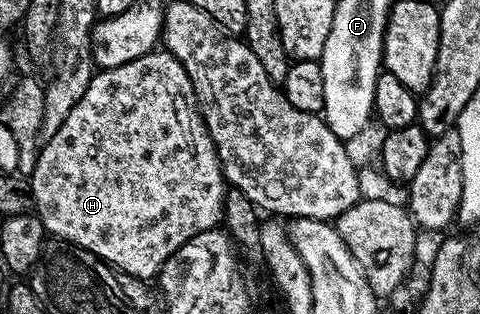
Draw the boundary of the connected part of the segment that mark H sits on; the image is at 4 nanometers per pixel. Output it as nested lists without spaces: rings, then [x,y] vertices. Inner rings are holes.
[[[153,50],[146,53],[144,57],[126,62],[125,65],[117,68],[97,71],[92,77],[90,86],[86,86],[86,94],[78,98],[78,106],[74,106],[74,110],[70,110],[70,115],[66,117],[66,122],[62,122],[58,134],[47,137],[43,141],[30,181],[35,215],[40,217],[40,221],[44,224],[44,231],[49,237],[65,240],[68,244],[77,244],[79,248],[85,248],[99,260],[112,265],[113,269],[119,270],[125,277],[132,276],[128,278],[135,278],[140,282],[148,282],[151,276],[153,279],[166,262],[166,258],[170,258],[170,254],[178,250],[178,246],[182,246],[190,238],[217,227],[221,223],[226,195],[224,172],[220,167],[215,144],[197,108],[191,80],[187,77],[182,65],[165,50]]]

